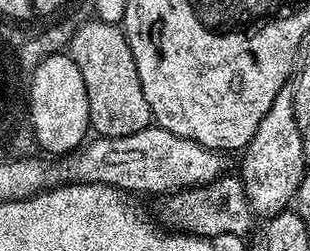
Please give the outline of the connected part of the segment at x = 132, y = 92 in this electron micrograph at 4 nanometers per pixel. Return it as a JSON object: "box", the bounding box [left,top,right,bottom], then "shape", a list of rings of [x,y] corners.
{"box":[68,20,151,138],"shape":[[[99,20],[84,23],[72,36],[68,53],[76,68],[80,68],[80,76],[84,76],[90,124],[95,135],[103,138],[132,136],[132,132],[140,132],[151,125],[148,100],[144,100],[144,88],[140,84],[140,72],[136,72],[136,60],[121,25]]]}

